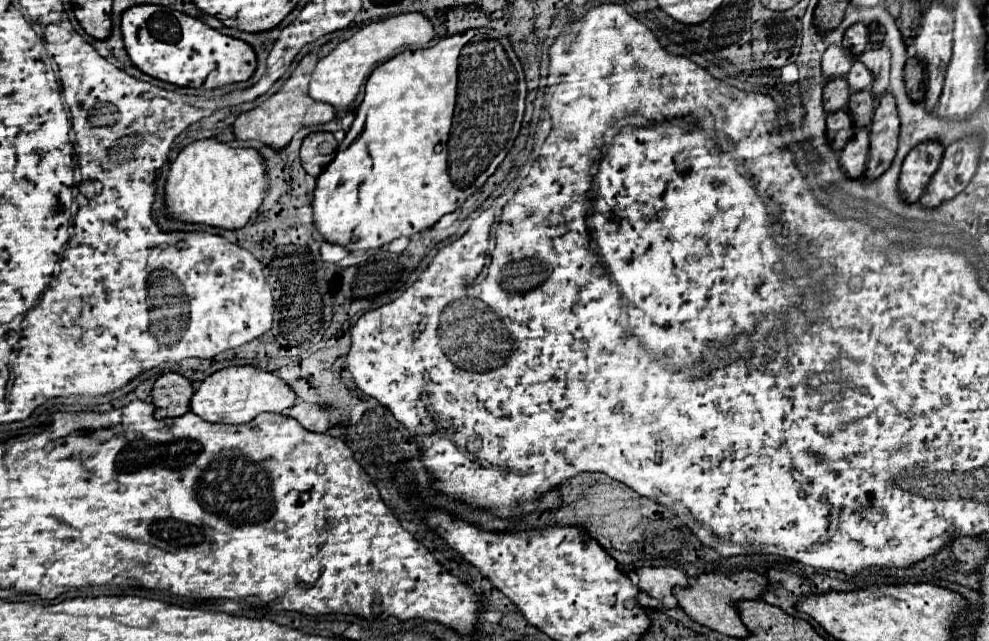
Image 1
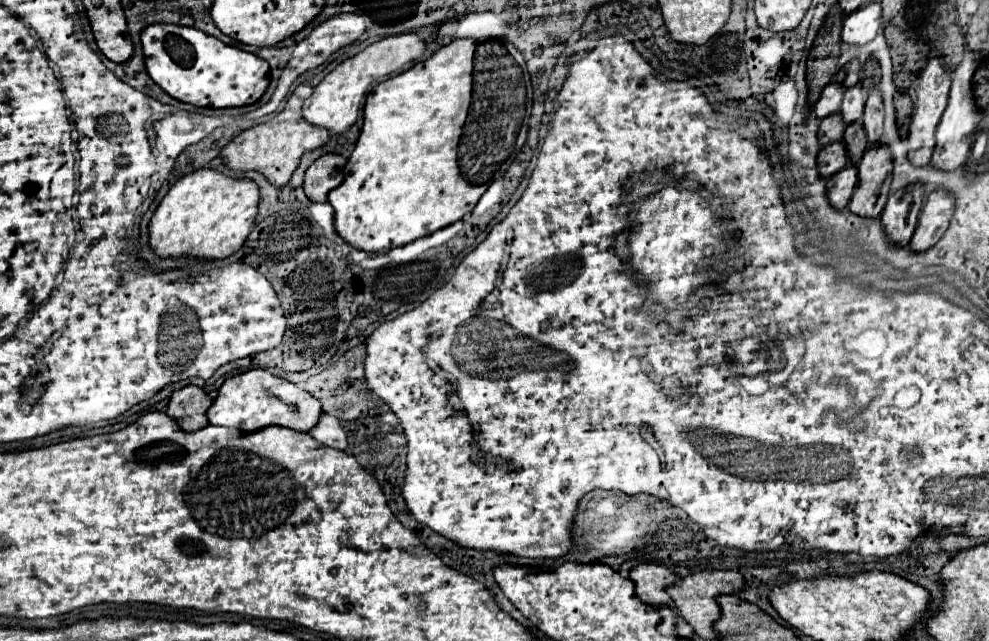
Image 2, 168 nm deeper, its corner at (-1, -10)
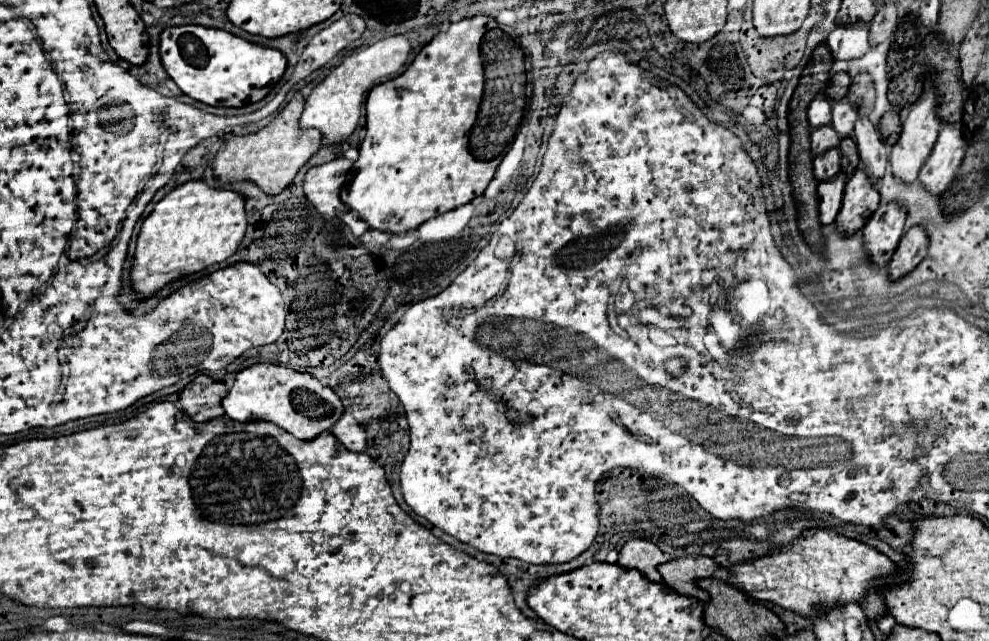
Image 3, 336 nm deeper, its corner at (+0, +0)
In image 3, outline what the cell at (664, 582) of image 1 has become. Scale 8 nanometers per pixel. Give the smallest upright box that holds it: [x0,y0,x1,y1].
[617,538,665,582]

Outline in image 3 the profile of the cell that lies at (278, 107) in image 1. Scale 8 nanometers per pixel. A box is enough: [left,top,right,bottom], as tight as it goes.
[213,92,323,194]

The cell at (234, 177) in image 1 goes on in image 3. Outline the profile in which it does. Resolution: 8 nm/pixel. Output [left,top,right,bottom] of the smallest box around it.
[131,180,247,298]

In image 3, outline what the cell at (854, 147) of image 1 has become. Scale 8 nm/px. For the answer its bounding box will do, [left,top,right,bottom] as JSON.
[819,172,847,224]

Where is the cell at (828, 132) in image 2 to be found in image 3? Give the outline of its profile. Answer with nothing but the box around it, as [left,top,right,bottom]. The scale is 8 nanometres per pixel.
[811,124,841,156]

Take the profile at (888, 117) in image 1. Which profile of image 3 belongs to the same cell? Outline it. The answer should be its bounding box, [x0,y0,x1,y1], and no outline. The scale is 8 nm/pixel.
[835,166,881,232]

